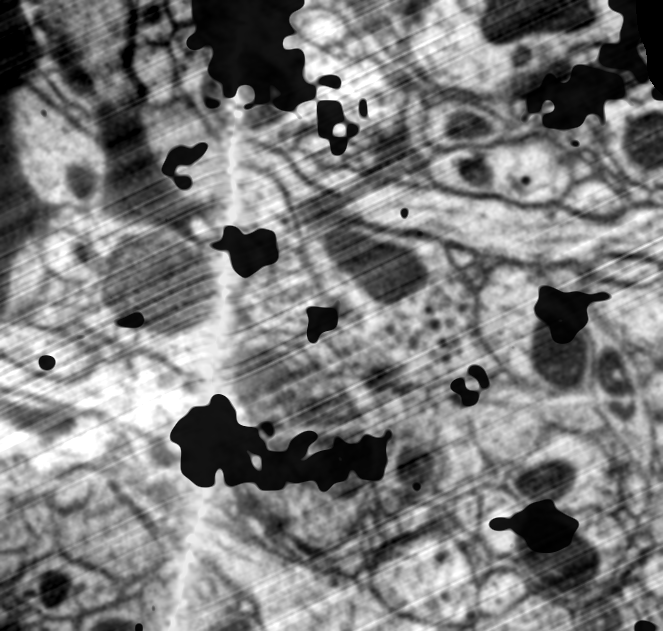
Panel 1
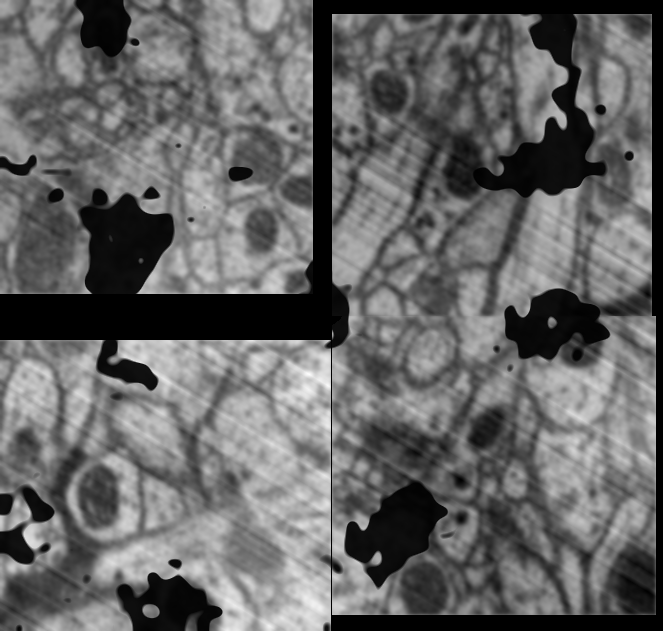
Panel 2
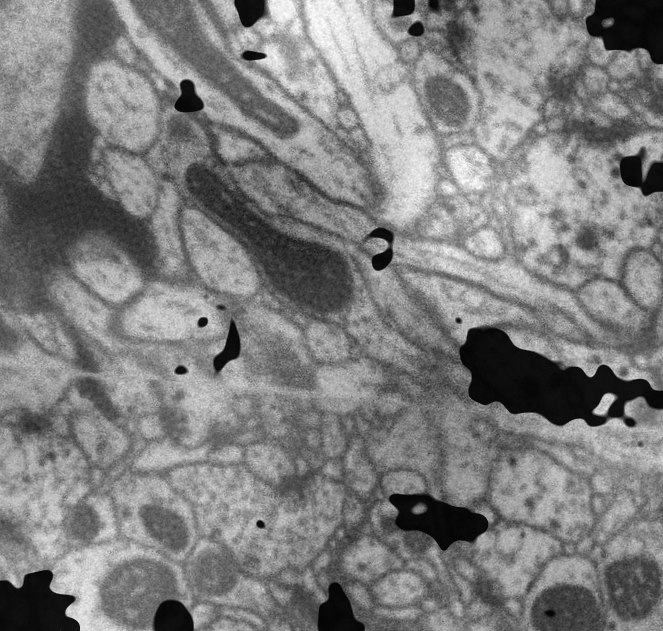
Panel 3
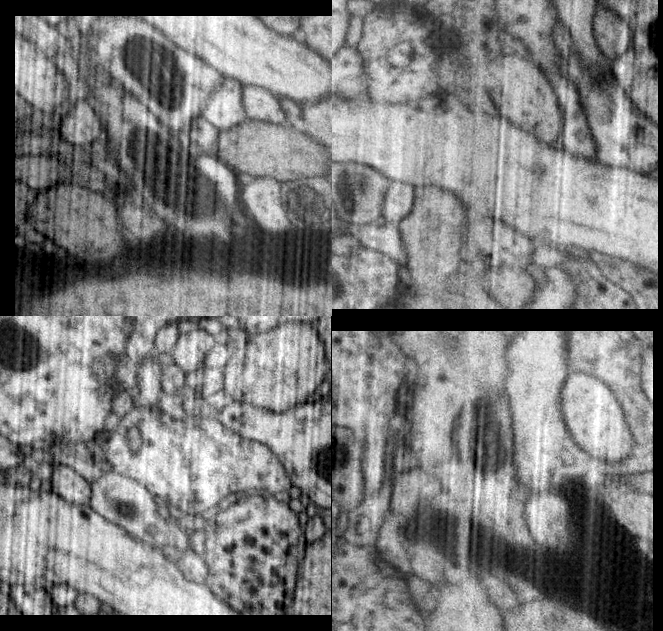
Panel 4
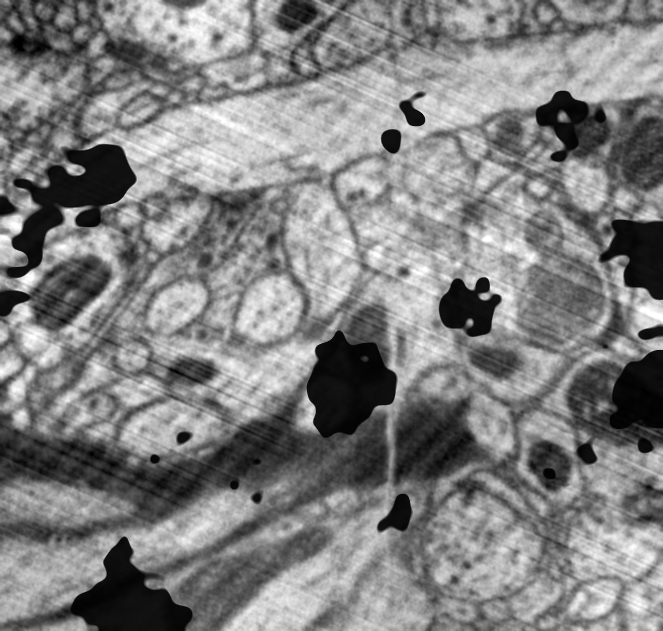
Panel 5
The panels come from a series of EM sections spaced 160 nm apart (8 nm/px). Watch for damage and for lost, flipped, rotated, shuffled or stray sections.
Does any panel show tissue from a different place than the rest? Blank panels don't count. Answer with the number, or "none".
none

